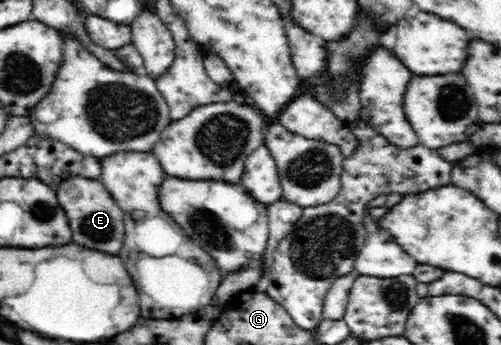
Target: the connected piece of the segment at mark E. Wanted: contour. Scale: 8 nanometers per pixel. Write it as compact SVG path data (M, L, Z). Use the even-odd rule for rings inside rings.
M71 177L63 181L55 191L59 195L58 202L69 220L73 241L79 245L87 245L89 249L97 249L111 255L115 253L117 256L124 244L123 210L119 209L105 185L95 178Z

